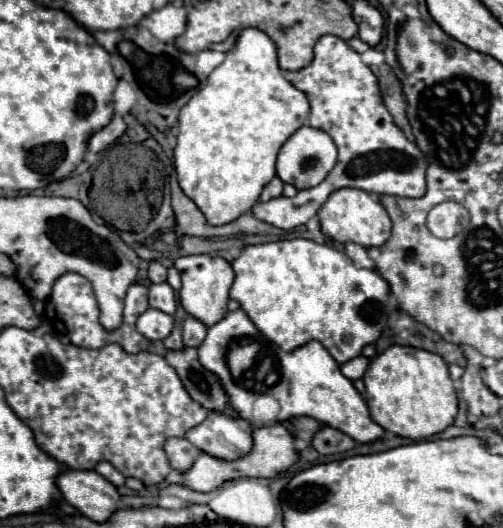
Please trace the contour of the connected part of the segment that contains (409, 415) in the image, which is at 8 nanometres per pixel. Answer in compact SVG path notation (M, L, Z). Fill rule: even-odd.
M389 346L383 354L373 358L369 370L363 376L363 382L371 418L387 432L403 438L423 440L439 434L453 424L459 410L457 390L449 376L447 364L443 358L439 358L439 354L427 350L411 346Z

